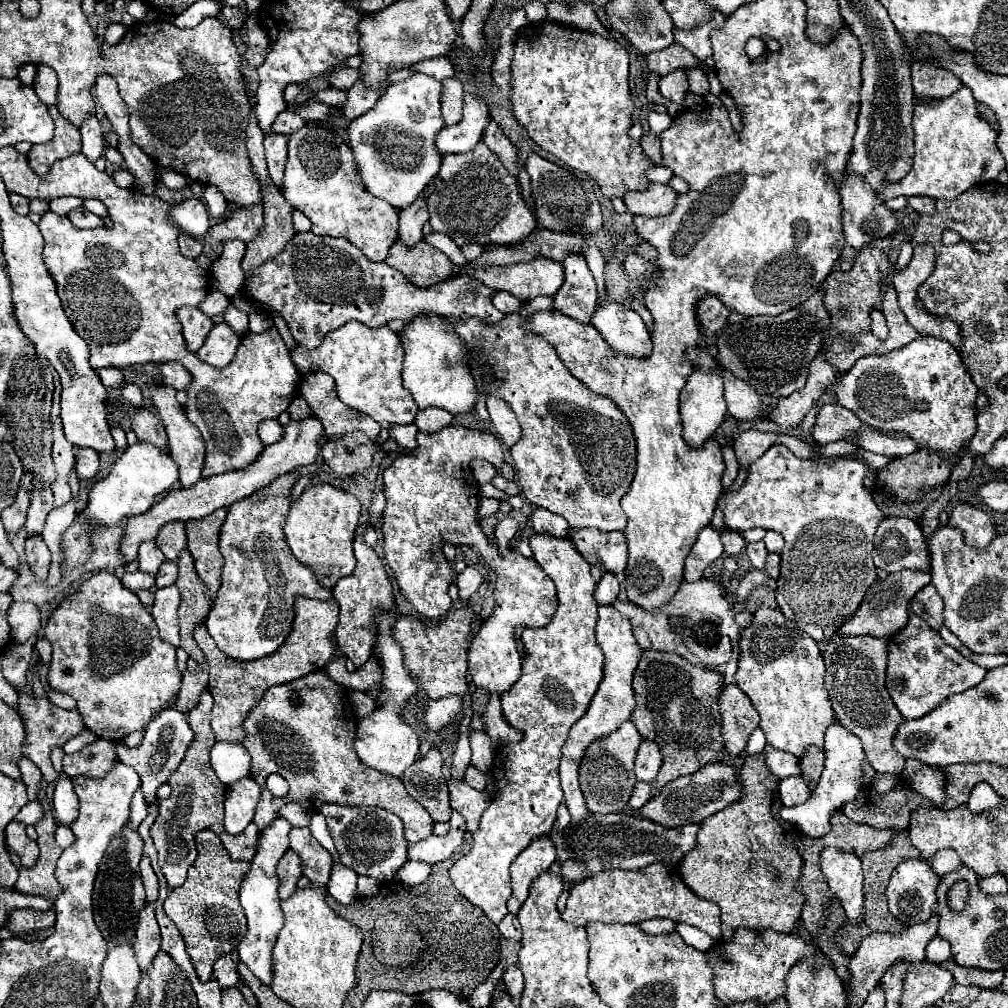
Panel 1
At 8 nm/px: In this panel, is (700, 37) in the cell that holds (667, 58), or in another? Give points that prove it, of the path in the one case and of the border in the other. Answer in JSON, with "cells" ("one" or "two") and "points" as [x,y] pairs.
{"cells":"two","points":[[675,42],[680,43],[682,47],[685,47],[701,62]]}

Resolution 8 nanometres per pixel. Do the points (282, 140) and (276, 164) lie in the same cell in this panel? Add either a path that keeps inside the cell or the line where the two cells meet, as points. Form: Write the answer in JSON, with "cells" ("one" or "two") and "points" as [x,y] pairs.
{"cells":"one","points":[[270,162]]}

